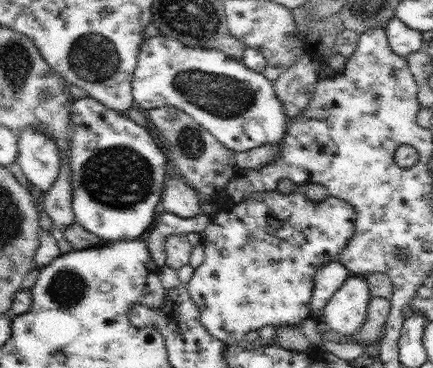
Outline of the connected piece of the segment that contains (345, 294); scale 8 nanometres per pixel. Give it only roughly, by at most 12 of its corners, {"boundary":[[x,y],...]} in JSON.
{"boundary":[[350,274],[328,300],[322,321],[342,336],[362,328],[372,297]]}

